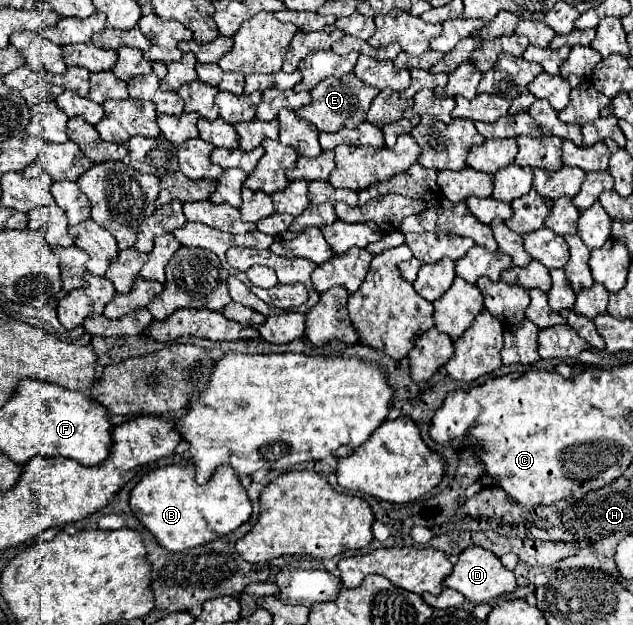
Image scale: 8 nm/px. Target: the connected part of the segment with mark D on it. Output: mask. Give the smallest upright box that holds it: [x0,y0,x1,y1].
[444,547,516,603]

